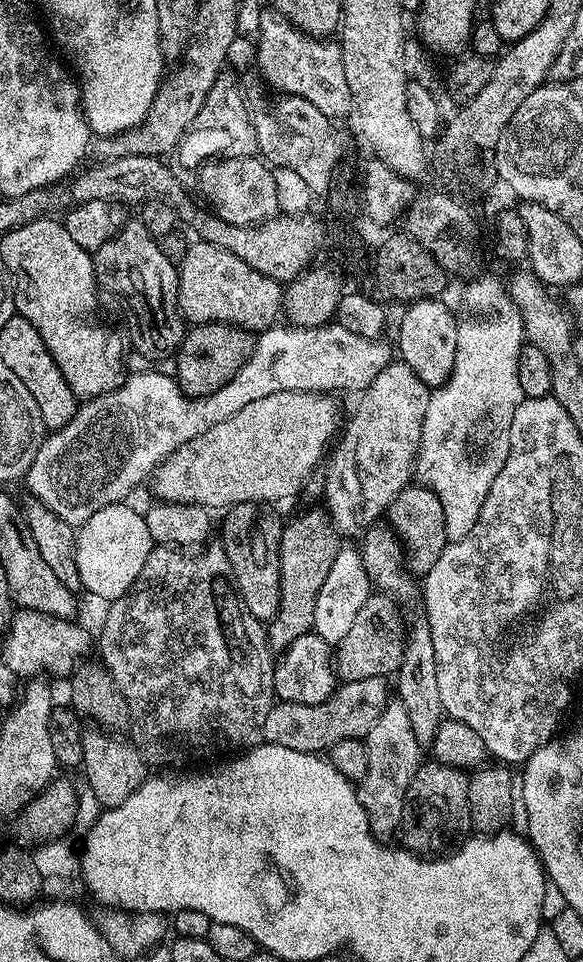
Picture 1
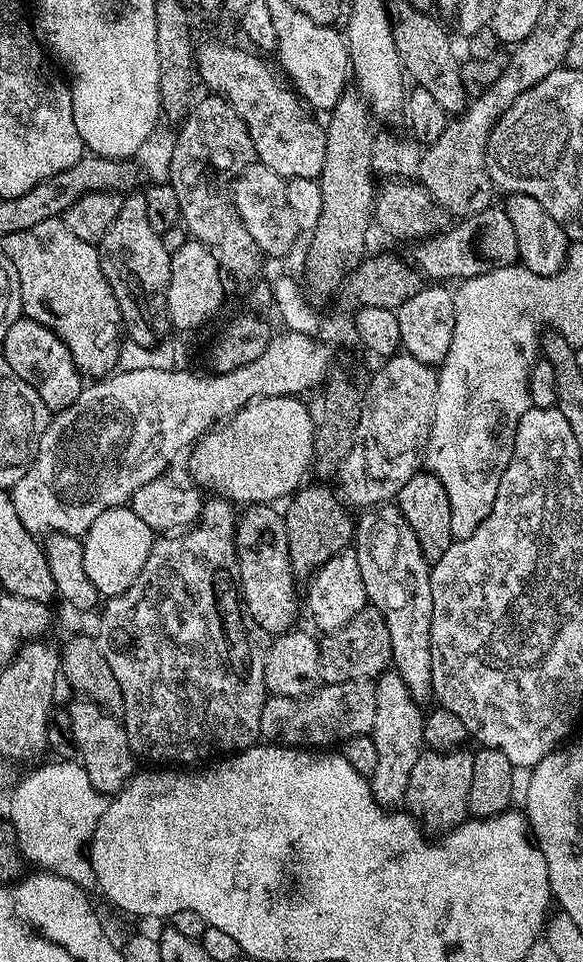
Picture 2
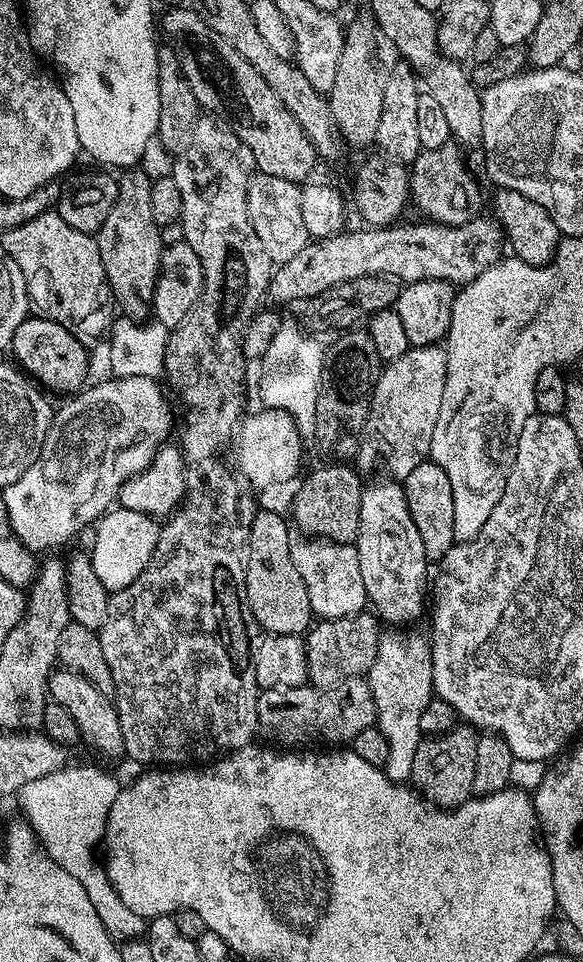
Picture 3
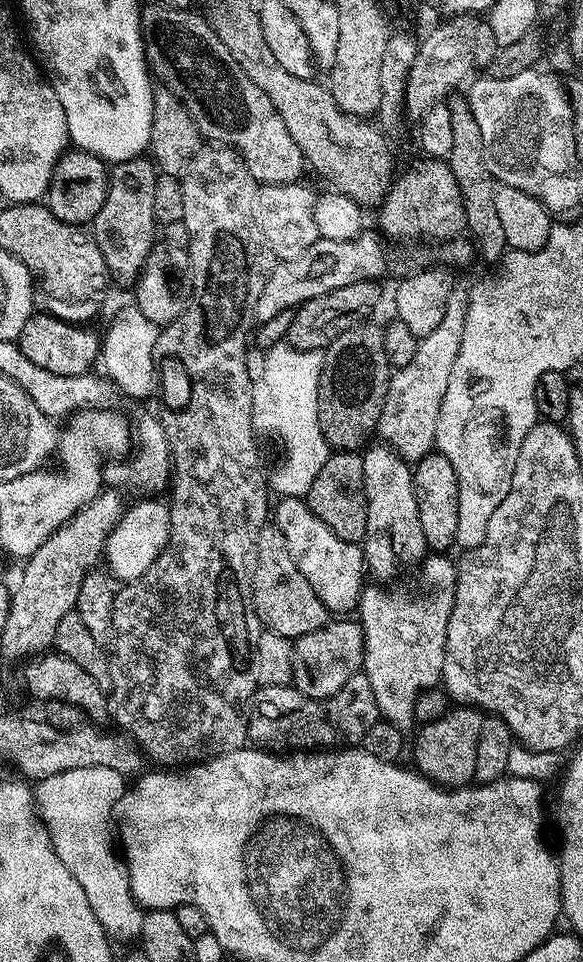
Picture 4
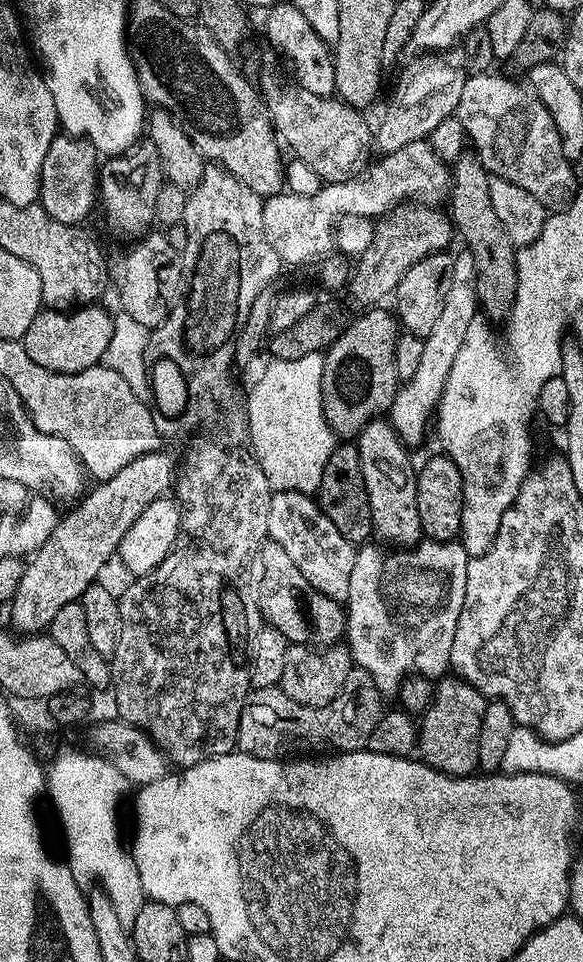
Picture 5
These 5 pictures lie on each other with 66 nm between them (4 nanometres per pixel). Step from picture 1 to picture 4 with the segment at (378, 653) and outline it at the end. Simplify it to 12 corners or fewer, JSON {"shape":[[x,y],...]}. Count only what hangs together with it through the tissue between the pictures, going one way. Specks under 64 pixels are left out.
{"shape":[[336,618],[295,637],[291,687],[325,701],[361,671],[364,635]]}

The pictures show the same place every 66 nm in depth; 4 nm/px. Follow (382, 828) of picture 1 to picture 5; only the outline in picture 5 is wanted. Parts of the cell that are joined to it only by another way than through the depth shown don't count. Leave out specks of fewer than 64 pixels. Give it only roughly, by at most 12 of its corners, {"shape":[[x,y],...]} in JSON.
{"shape":[[356,548],[353,665],[395,697],[449,671],[470,557]]}

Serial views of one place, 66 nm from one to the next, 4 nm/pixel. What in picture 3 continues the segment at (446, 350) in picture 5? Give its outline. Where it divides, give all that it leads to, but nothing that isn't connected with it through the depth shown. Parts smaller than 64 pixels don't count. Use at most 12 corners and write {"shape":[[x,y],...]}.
{"shape":[[409,346],[372,391],[362,460],[429,459],[448,353]]}

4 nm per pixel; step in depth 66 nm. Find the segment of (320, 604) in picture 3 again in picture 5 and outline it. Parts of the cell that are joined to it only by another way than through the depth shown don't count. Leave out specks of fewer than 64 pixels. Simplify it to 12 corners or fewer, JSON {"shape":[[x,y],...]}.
{"shape":[[273,492],[268,539],[347,601],[353,541],[307,492]]}

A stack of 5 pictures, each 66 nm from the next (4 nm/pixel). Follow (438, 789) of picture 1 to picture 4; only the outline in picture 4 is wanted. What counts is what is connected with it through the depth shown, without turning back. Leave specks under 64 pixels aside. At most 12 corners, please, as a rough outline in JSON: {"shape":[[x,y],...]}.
{"shape":[[452,706],[410,744],[415,771],[471,785],[485,713]]}

